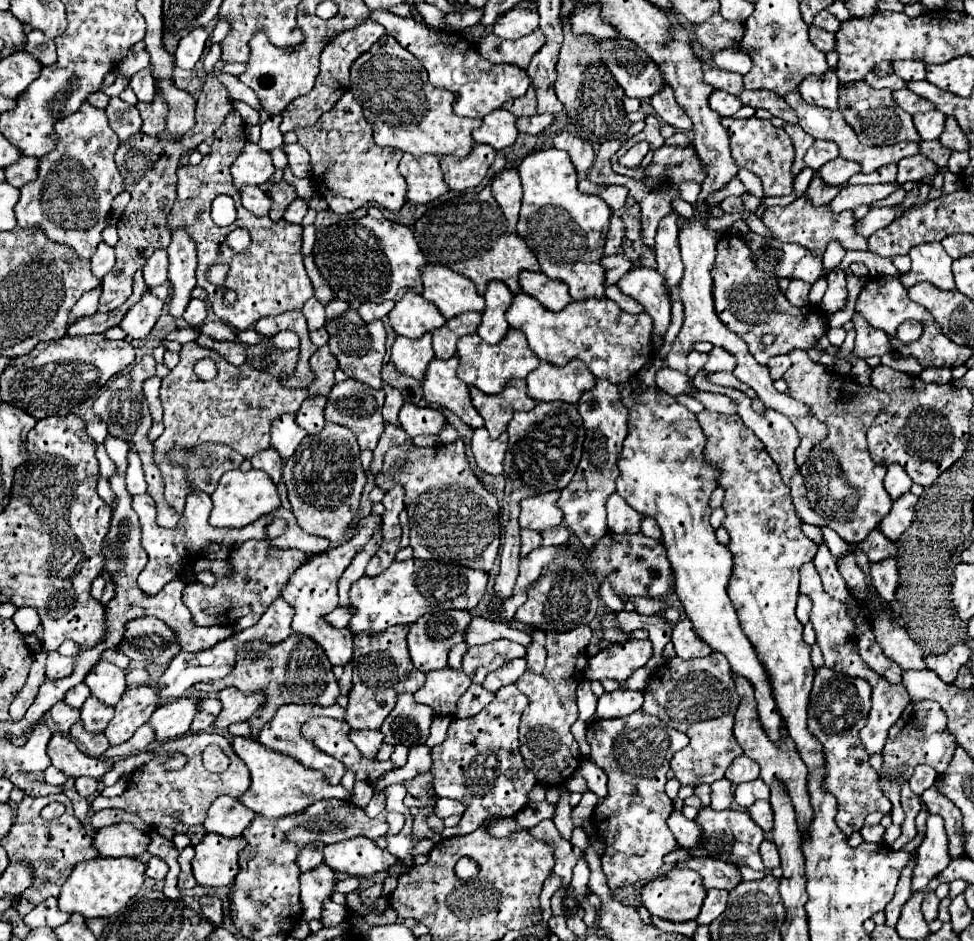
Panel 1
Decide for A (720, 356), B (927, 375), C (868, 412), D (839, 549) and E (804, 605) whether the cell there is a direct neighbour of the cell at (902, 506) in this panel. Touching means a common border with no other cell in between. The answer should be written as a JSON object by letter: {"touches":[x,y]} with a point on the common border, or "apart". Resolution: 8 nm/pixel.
{"A":"apart","B":"apart","C":{"touches":[887,513]},"D":"apart","E":"apart"}

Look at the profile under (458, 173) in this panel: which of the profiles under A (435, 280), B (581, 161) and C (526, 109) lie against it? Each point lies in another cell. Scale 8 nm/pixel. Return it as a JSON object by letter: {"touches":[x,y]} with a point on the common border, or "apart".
{"A":"apart","B":"apart","C":"apart"}

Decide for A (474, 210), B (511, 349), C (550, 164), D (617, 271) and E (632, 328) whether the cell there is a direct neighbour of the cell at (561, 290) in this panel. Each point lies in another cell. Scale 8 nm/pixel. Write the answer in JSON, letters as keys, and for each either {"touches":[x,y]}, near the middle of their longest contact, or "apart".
{"A":{"touches":[523,271]},"B":"apart","C":{"touches":[560,281]},"D":"apart","E":{"touches":[542,305]}}

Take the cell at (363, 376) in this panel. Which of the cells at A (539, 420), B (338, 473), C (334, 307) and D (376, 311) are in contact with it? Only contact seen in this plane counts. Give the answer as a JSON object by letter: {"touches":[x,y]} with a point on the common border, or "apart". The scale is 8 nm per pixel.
{"A":"apart","B":"apart","C":{"touches":[340,315]},"D":{"touches":[362,318]}}

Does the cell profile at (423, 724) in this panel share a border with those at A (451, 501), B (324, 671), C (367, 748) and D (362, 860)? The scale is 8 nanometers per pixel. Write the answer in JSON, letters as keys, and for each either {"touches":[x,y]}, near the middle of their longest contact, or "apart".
{"A":"apart","B":"apart","C":{"touches":[382,735]},"D":"apart"}

